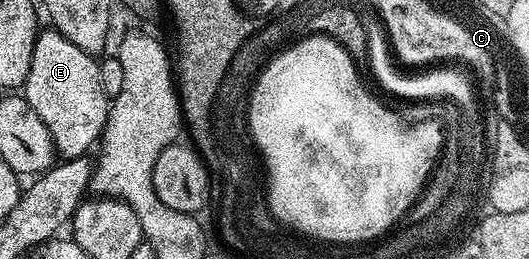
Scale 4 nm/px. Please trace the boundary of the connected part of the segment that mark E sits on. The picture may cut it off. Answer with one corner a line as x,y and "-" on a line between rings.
56,30
42,31
37,37
33,62
23,85
23,95
31,110
47,128
58,157
76,160
98,143
105,120
109,117
110,101
101,93
94,57
85,53

